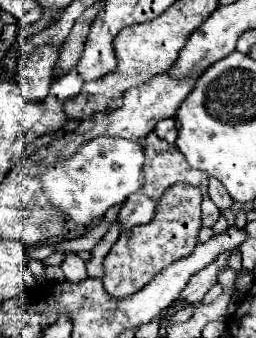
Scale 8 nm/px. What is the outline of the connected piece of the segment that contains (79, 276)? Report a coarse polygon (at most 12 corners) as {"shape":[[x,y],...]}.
{"shape":[[64,253],[68,281],[88,277],[86,263],[76,253]]}

